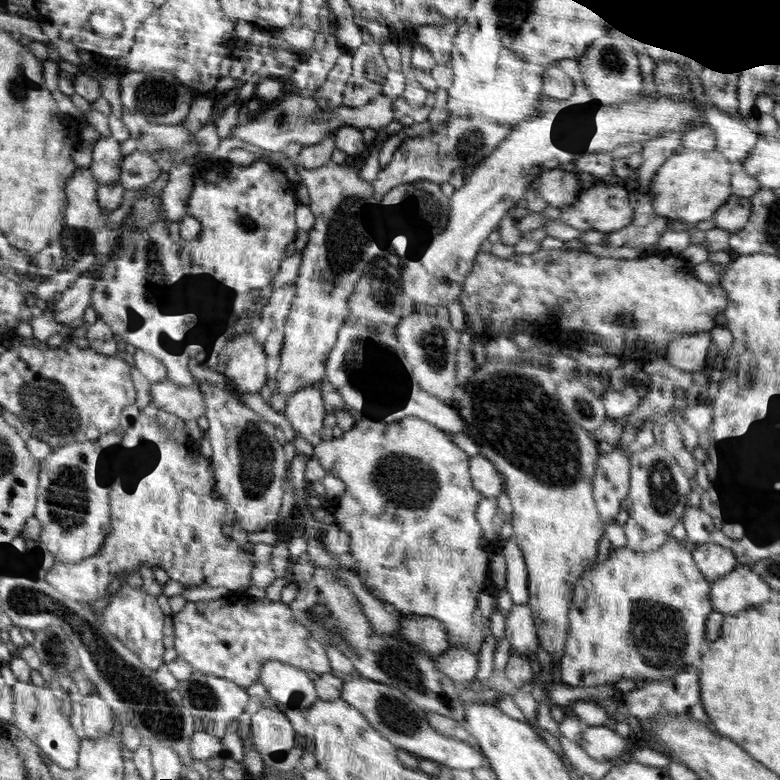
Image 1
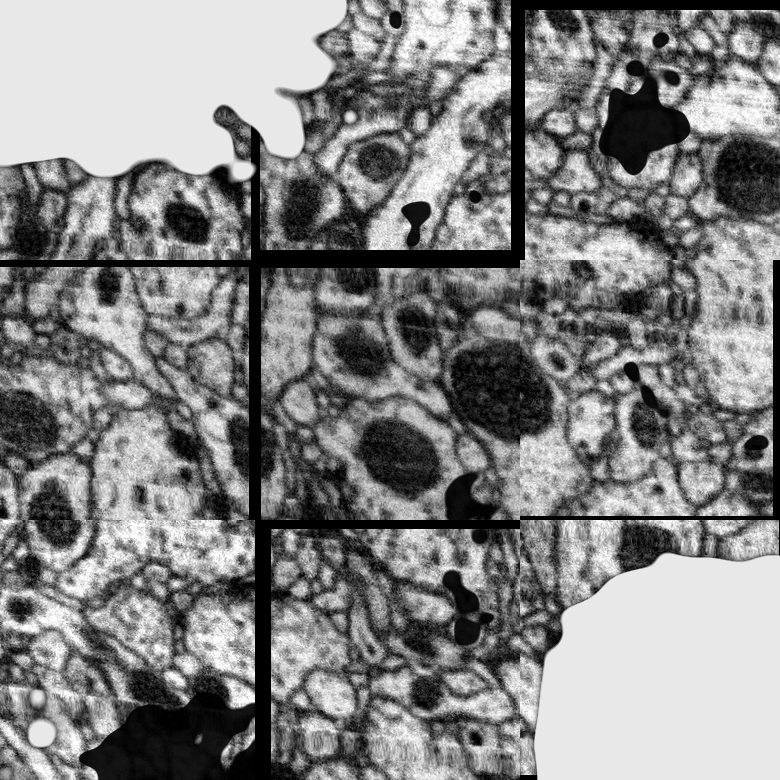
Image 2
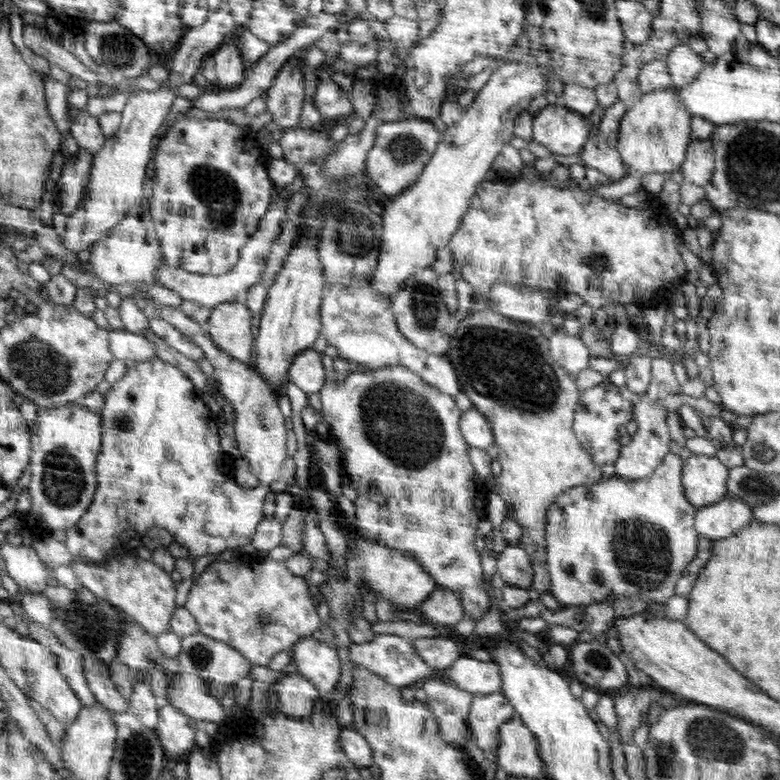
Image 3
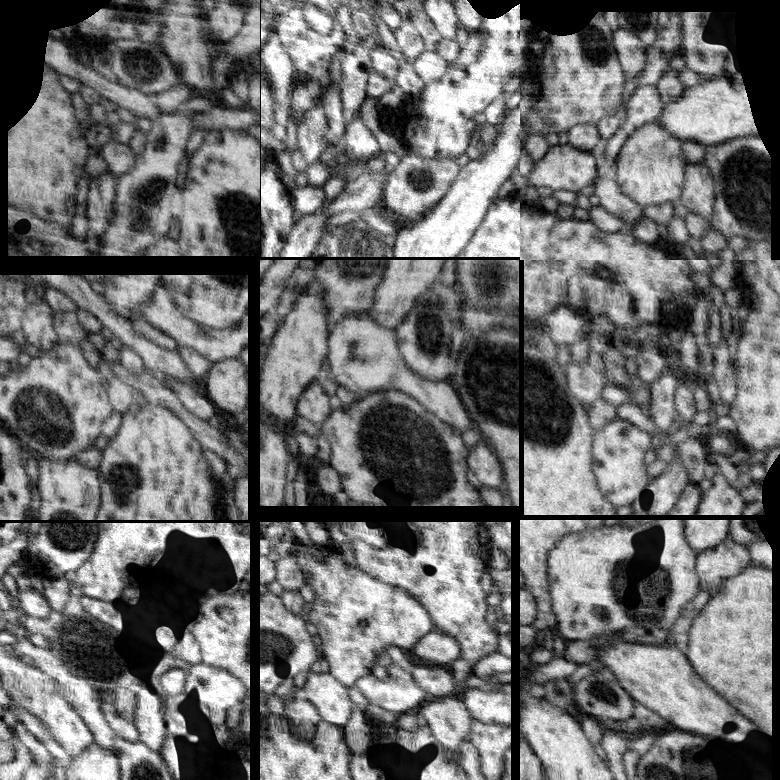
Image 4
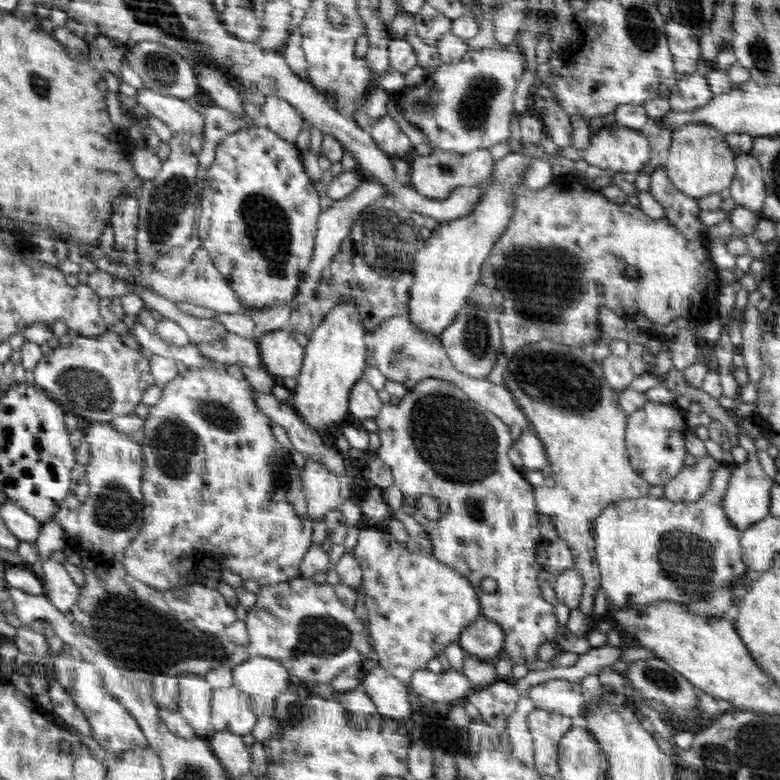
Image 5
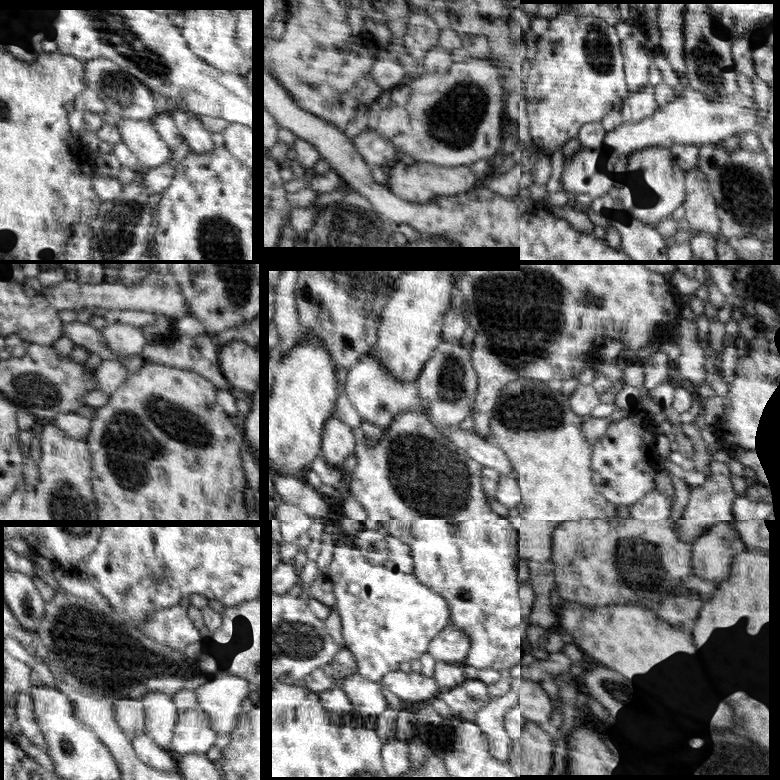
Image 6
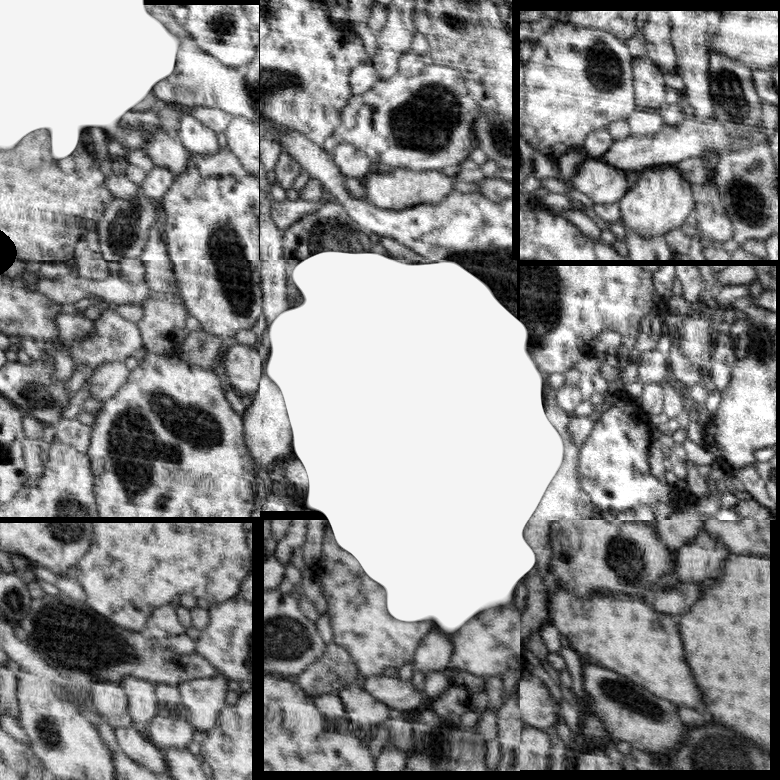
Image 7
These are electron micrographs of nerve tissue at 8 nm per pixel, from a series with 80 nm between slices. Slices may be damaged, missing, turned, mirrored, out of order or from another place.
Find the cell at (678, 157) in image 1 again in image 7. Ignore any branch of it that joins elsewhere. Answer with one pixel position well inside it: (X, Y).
(663, 199)

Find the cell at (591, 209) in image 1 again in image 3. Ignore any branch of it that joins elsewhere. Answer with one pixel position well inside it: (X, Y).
(596, 154)

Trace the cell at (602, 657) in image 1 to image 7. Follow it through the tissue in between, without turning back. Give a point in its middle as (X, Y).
(596, 552)

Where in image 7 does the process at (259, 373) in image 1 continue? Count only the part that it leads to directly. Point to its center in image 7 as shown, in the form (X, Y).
(244, 368)

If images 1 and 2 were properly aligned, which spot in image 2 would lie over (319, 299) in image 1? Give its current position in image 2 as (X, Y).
(289, 292)

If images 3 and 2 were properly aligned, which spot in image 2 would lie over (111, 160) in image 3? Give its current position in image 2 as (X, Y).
(83, 205)

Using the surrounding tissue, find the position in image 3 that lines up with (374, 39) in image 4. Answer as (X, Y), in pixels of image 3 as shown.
(346, 11)

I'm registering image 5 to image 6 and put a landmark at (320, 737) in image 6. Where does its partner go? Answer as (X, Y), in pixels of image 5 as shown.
(348, 740)

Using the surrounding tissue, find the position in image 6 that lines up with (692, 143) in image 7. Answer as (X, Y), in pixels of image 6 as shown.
(677, 127)

